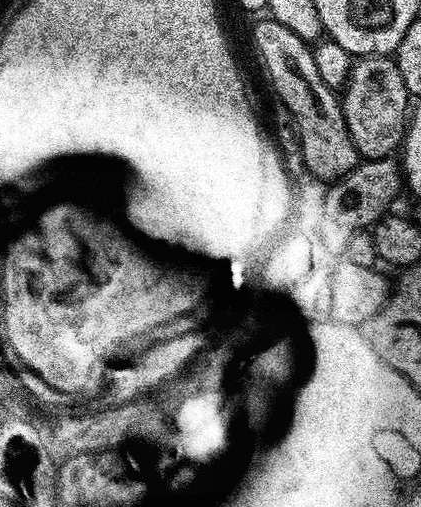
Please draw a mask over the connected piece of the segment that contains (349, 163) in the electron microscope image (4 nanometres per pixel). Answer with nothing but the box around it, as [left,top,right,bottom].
[253,18,359,178]

